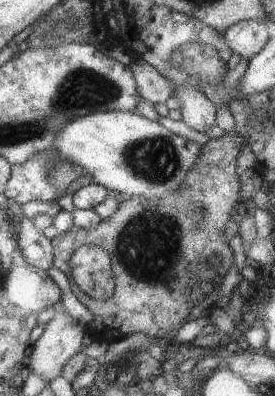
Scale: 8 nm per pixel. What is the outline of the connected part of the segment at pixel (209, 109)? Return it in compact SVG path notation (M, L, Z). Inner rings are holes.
M173 84L176 97L181 103L182 121L197 132L205 132L216 125L216 106L198 89L191 85Z

